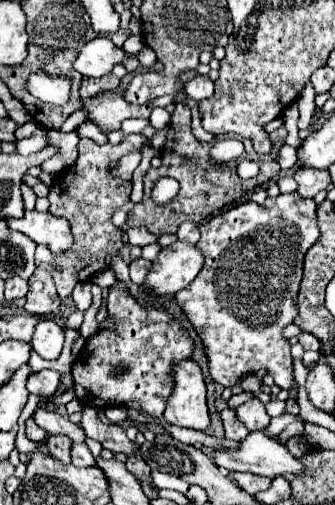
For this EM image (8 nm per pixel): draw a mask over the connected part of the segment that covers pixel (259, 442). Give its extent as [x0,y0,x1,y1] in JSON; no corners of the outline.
[214,431,306,479]

